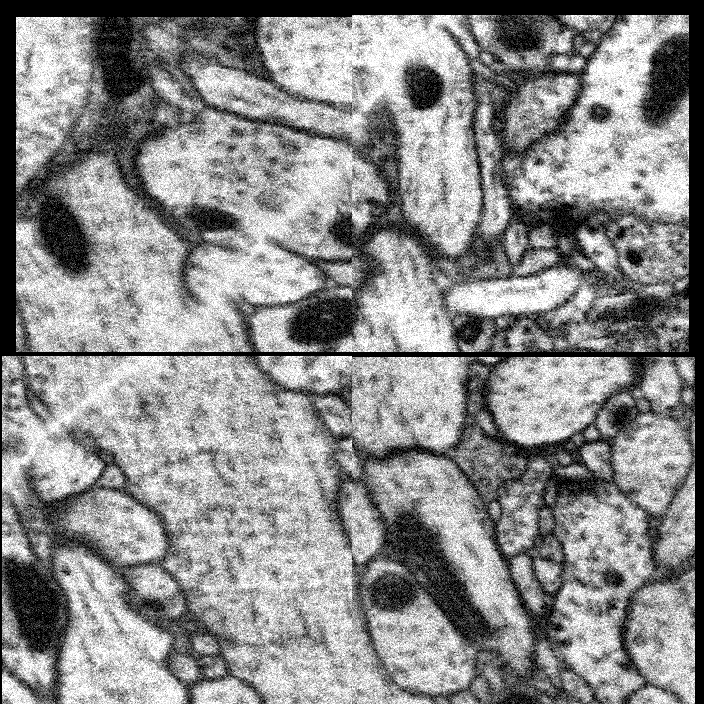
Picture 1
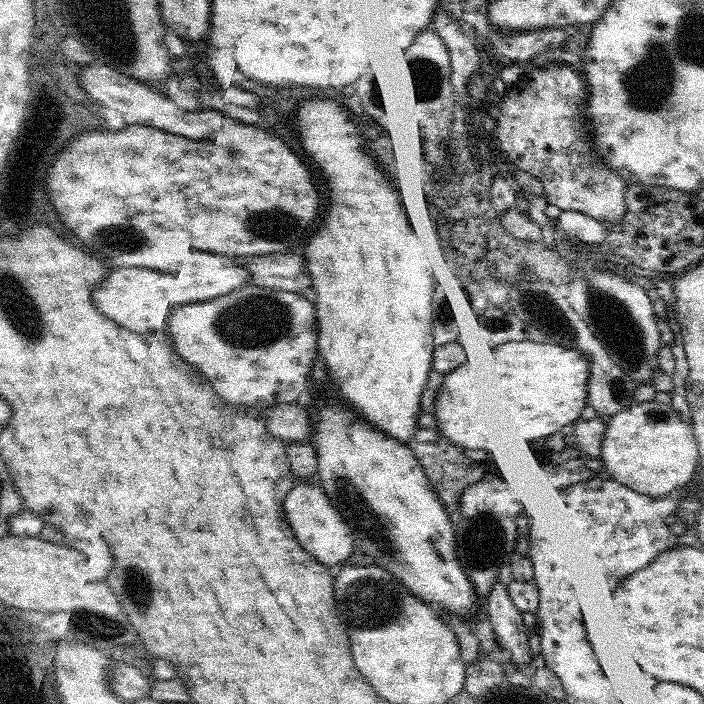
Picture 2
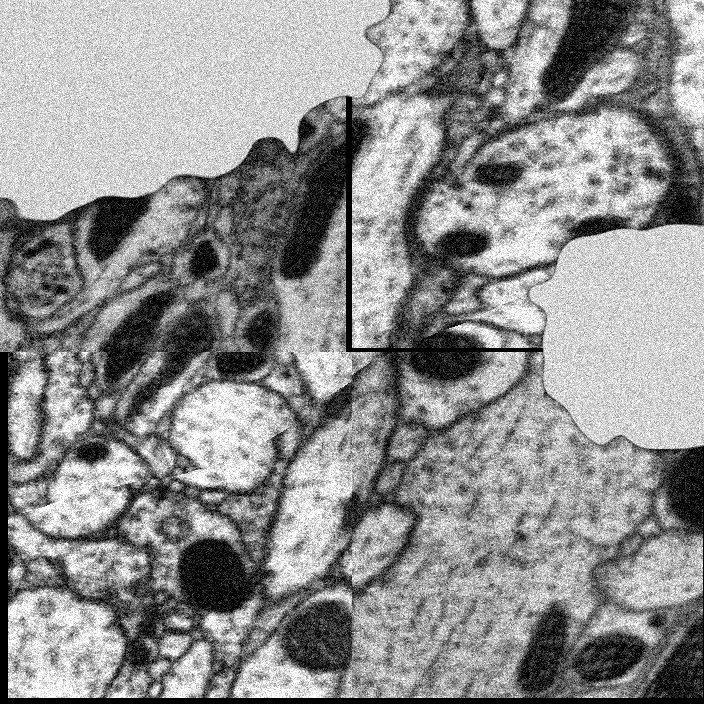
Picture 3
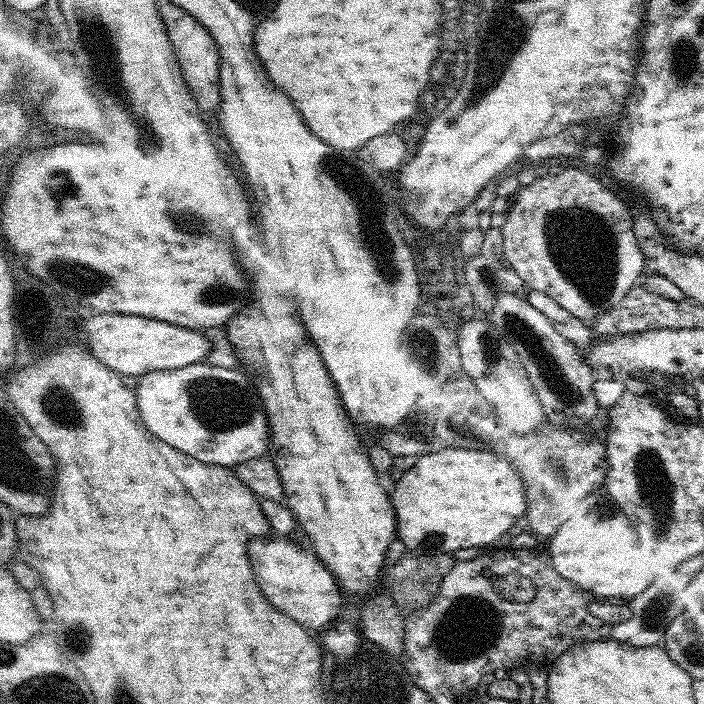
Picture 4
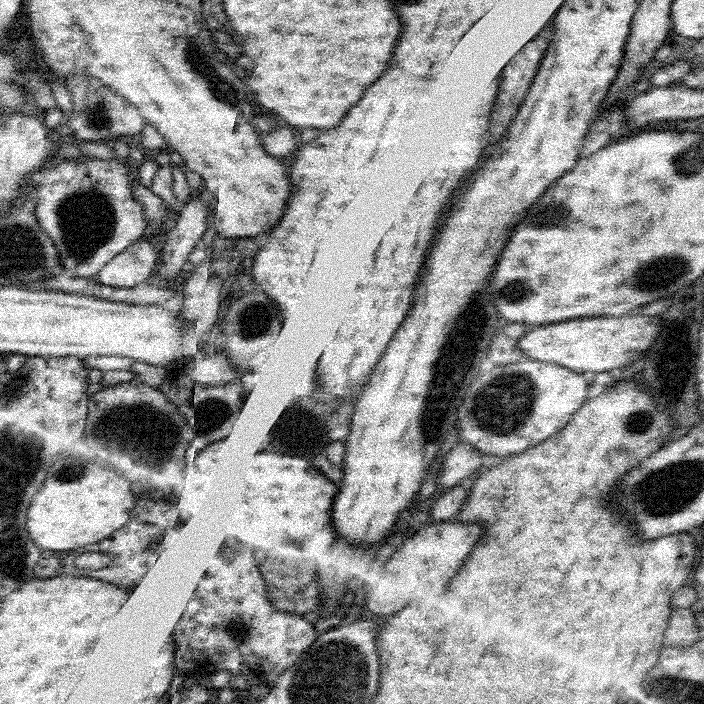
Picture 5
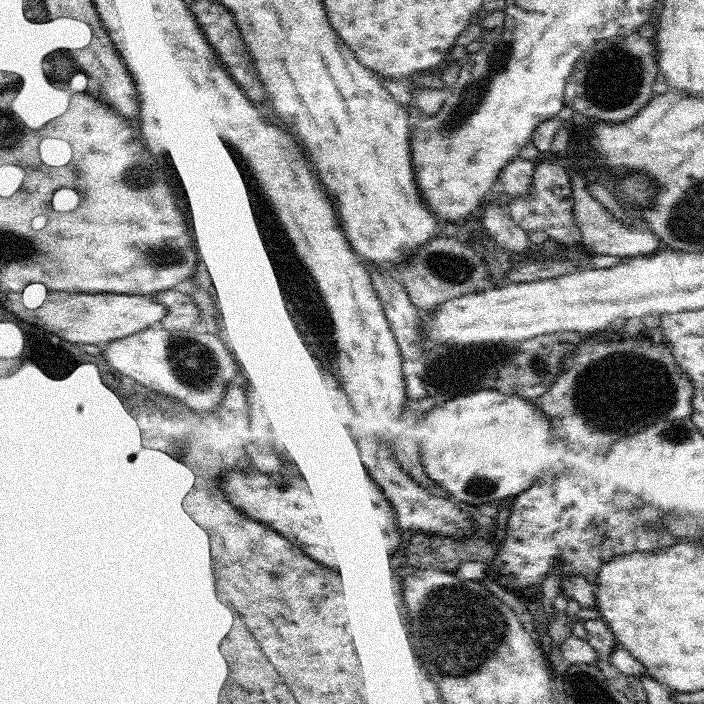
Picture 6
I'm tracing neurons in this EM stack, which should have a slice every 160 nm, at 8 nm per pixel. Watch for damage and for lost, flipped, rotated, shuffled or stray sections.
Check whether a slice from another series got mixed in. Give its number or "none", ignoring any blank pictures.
none

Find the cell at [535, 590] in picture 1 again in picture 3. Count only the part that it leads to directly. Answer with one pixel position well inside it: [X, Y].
[183, 686]

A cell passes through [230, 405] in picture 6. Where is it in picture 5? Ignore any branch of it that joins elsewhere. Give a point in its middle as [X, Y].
[464, 462]

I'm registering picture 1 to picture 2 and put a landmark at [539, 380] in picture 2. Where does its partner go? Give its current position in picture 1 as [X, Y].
[544, 385]

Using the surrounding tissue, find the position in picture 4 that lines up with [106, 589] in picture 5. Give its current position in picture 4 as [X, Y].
[561, 641]

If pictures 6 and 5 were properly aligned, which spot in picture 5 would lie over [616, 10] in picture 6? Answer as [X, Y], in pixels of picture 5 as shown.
[87, 40]

